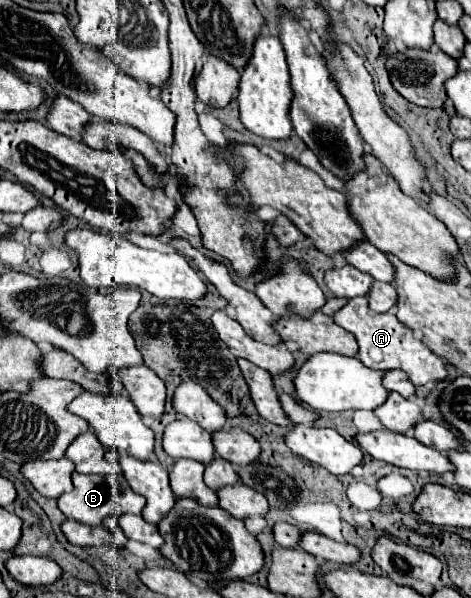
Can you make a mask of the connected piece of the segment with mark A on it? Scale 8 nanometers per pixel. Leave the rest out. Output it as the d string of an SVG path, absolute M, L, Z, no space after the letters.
M367 297L349 299L347 305L333 315L333 319L337 325L355 335L359 343L359 361L369 369L401 369L409 375L413 385L425 385L429 381L447 379L447 367L443 359L437 357L421 339L417 339L415 333L407 325L403 325L393 313L373 313L369 309Z

